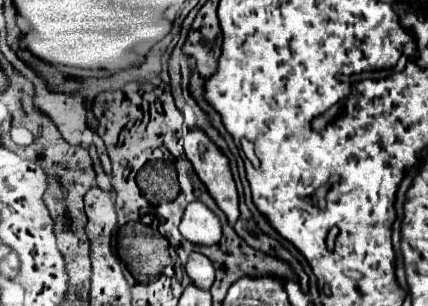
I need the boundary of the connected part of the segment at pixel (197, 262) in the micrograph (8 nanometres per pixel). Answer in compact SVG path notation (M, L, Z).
M193 252L189 256L189 262L185 266L187 276L191 278L191 282L201 288L201 290L209 290L213 280L215 280L215 268L211 264L211 260L199 252Z

